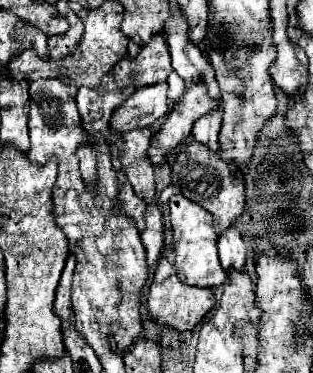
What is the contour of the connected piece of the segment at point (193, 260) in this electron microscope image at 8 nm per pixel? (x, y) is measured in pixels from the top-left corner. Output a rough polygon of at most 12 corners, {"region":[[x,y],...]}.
{"region":[[183,195],[169,201],[175,269],[193,287],[219,287],[213,217]]}

